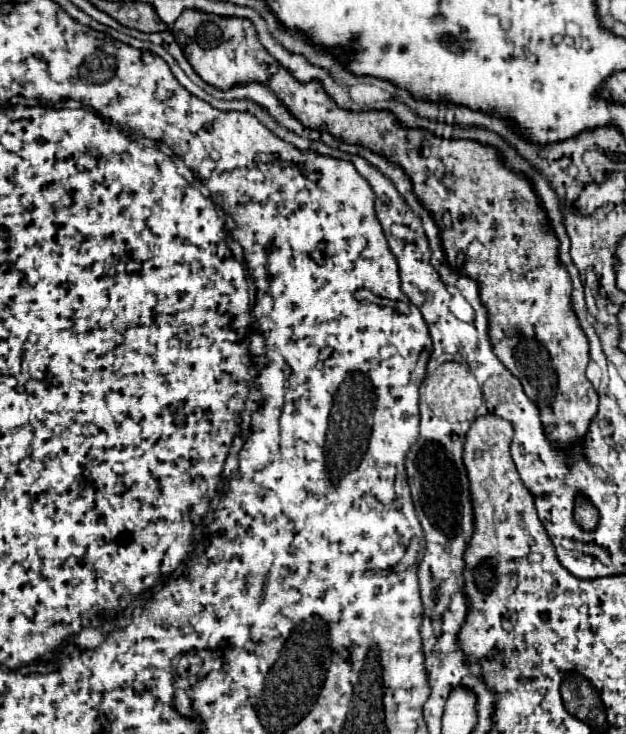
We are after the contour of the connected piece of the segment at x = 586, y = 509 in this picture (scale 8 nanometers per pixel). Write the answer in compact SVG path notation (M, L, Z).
M577 496L575 498L575 508L573 508L573 520L583 528L583 530L593 530L599 522L599 514L595 510L595 506L585 498L585 496Z

